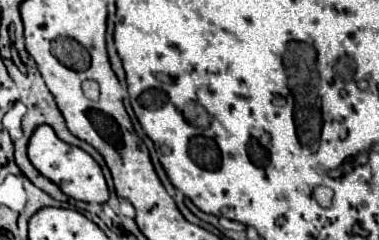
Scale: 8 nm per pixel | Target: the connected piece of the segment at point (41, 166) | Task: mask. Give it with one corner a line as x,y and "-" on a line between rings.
41,124
33,130
29,146
27,146
27,154
29,154
31,164
45,178
49,178
53,184
57,184
67,196
81,200
81,202
99,202
99,204
107,202
109,190
107,190
107,184
105,184
99,164
81,148
77,148
77,146
73,148
73,146
65,144
63,140
59,140
59,136
47,124

